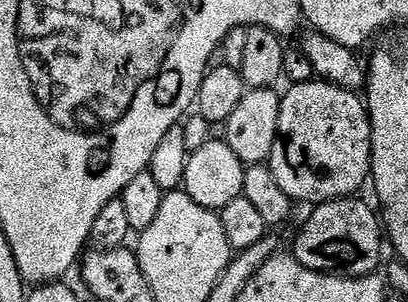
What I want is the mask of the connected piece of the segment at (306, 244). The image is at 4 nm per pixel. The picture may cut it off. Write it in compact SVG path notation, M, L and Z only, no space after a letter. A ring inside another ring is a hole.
M349 196L346 198L336 198L332 202L321 202L315 207L316 210L304 222L304 227L300 230L300 235L296 238L296 250L294 250L294 257L297 258L306 268L311 270L320 270L324 274L342 274L350 278L361 278L363 274L375 274L381 269L382 259L380 257L384 254L384 246L386 250L386 234L382 229L382 218L375 209L371 210L366 203L360 199L360 196Z

